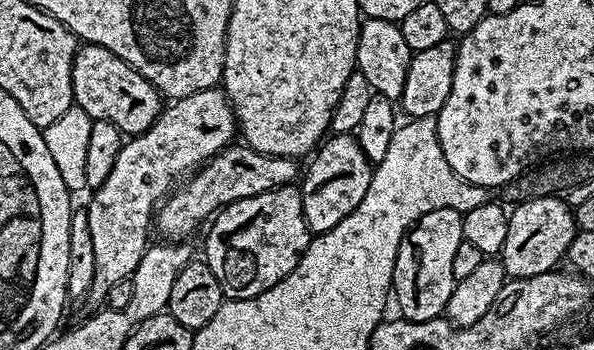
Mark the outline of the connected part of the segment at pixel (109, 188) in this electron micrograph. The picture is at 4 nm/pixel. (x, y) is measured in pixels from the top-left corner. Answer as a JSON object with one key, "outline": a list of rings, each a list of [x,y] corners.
{"outline":[[[214,87],[199,91],[195,95],[178,97],[172,103],[166,104],[150,129],[130,136],[122,144],[115,159],[115,167],[111,167],[111,175],[103,179],[99,188],[92,190],[93,198],[90,199],[89,205],[87,204],[91,243],[95,246],[95,279],[87,294],[88,300],[104,302],[111,287],[115,287],[115,283],[132,278],[133,272],[139,267],[139,259],[143,259],[145,250],[150,244],[149,229],[151,233],[159,202],[174,192],[178,182],[200,169],[220,149],[226,149],[234,140],[238,129],[233,106],[229,104],[224,88]]]}

